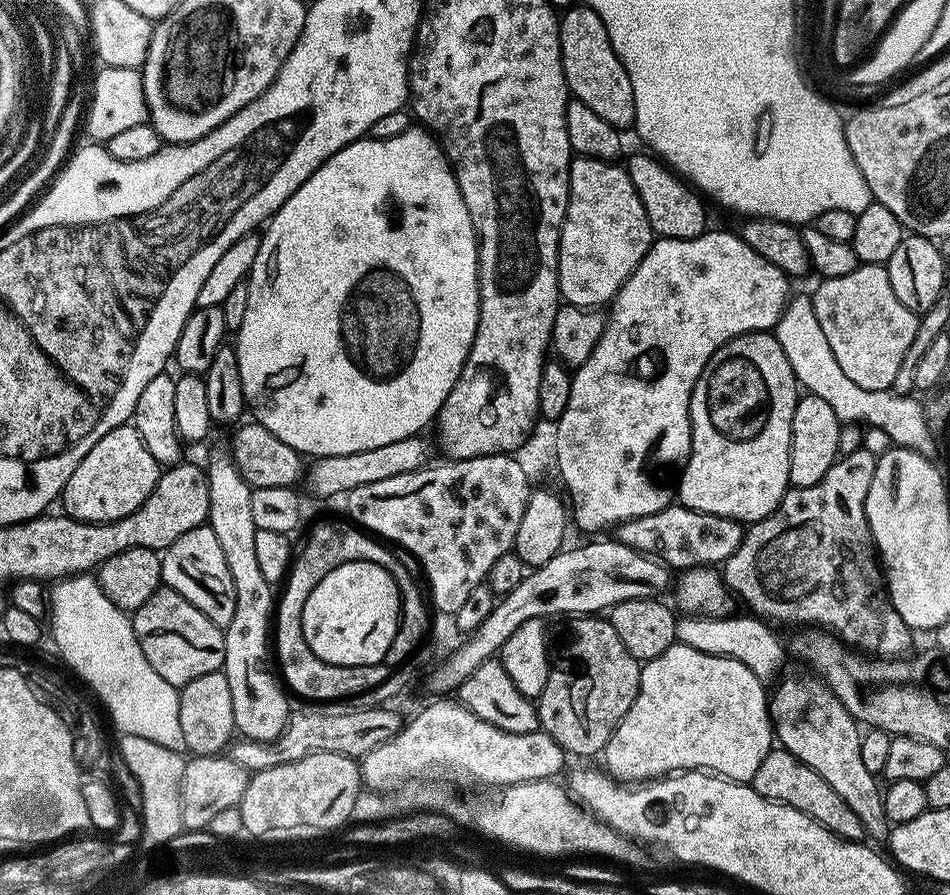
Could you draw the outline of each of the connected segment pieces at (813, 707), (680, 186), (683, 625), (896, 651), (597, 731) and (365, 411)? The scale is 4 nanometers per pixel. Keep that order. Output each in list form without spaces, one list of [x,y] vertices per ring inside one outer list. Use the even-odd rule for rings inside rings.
[[[788,676],[770,692],[768,714],[772,718],[775,739],[779,747],[806,762],[810,770],[822,774],[822,779],[840,795],[842,802],[858,814],[858,822],[862,822],[869,837],[887,837],[890,825],[881,781],[862,763],[861,725],[823,679],[812,676]]]
[[[644,152],[629,158],[626,171],[630,182],[634,182],[634,190],[638,190],[638,198],[646,210],[653,233],[660,238],[698,238],[709,227],[701,193],[681,179],[663,160]]]
[[[752,614],[731,616],[681,615],[676,622],[676,639],[685,648],[709,652],[711,656],[730,656],[737,664],[745,664],[761,681],[768,680],[784,660],[784,648],[763,619]]]
[[[862,446],[858,450],[841,455],[836,463],[832,465],[832,468],[814,486],[806,486],[805,488],[789,487],[783,498],[780,499],[778,507],[766,519],[747,525],[738,550],[734,550],[731,558],[724,561],[722,575],[726,586],[735,595],[737,601],[743,607],[745,604],[748,607],[745,609],[749,613],[755,614],[765,621],[793,620],[794,623],[800,624],[796,626],[819,626],[821,629],[831,630],[845,644],[859,650],[861,653],[873,652],[876,658],[900,658],[905,655],[904,651],[911,646],[914,632],[913,629],[906,626],[906,622],[902,622],[902,614],[898,614],[898,610],[894,610],[892,599],[888,596],[886,577],[882,571],[882,565],[876,551],[876,543],[872,540],[872,531],[866,518],[866,494],[870,494],[870,482],[874,482],[877,459],[878,456],[875,451],[872,453],[868,446]]]
[[[576,614],[561,624],[564,625],[550,636],[548,677],[536,704],[540,727],[543,732],[550,734],[550,738],[554,738],[554,742],[558,742],[558,746],[564,748],[565,753],[592,756],[596,752],[597,755],[603,753],[606,742],[638,694],[642,664],[630,654],[630,650],[626,650],[626,646],[622,646],[622,638],[618,638],[611,619],[596,614]]]
[[[409,126],[402,134],[385,140],[373,140],[361,138],[352,144],[346,145],[338,150],[320,169],[302,186],[298,186],[295,192],[286,203],[284,203],[275,214],[267,221],[266,227],[260,236],[258,246],[258,258],[254,258],[252,273],[248,275],[248,289],[250,290],[250,303],[246,305],[246,318],[244,326],[234,334],[234,347],[238,358],[238,374],[242,374],[242,394],[244,403],[249,413],[253,412],[255,423],[266,426],[274,438],[282,438],[286,446],[294,446],[294,450],[308,458],[319,458],[321,456],[337,456],[338,454],[354,454],[358,450],[374,450],[374,446],[386,446],[386,442],[398,442],[402,438],[411,436],[421,431],[420,424],[424,424],[437,415],[438,409],[444,405],[444,399],[450,394],[452,384],[458,382],[460,367],[466,362],[470,354],[469,344],[474,342],[478,330],[478,285],[480,282],[480,263],[478,262],[478,250],[476,249],[476,231],[469,221],[470,210],[466,210],[466,202],[460,193],[460,187],[456,181],[456,174],[452,170],[448,157],[444,155],[443,148],[423,127]]]

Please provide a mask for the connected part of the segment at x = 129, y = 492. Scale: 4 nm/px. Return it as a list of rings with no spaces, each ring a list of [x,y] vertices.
[[[131,423],[110,430],[78,462],[74,474],[66,482],[62,493],[63,511],[73,520],[87,524],[105,524],[126,518],[146,502],[146,498],[160,481],[161,465],[157,464],[154,454],[146,450],[138,430]]]

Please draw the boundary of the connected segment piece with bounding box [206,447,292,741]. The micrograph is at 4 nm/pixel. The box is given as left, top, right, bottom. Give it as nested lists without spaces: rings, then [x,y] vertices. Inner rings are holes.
[[[227,447],[216,448],[209,454],[206,471],[210,486],[210,510],[206,527],[214,530],[218,543],[222,546],[226,566],[230,566],[230,578],[234,578],[236,595],[234,618],[224,629],[226,658],[222,669],[230,682],[235,726],[243,739],[273,741],[285,728],[292,708],[290,703],[288,704],[289,693],[285,685],[273,669],[273,673],[268,669],[270,621],[274,616],[274,586],[266,582],[262,569],[258,566],[254,546],[254,534],[257,529],[250,507],[253,489],[244,481],[240,467]]]

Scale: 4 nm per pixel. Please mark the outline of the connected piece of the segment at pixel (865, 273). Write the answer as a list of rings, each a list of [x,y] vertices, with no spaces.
[[[860,264],[850,274],[842,274],[842,278],[821,279],[819,283],[810,299],[814,314],[818,314],[818,326],[822,326],[826,342],[830,342],[834,358],[838,358],[838,366],[862,390],[881,394],[889,391],[906,350],[914,342],[917,313],[898,302],[883,264]]]

